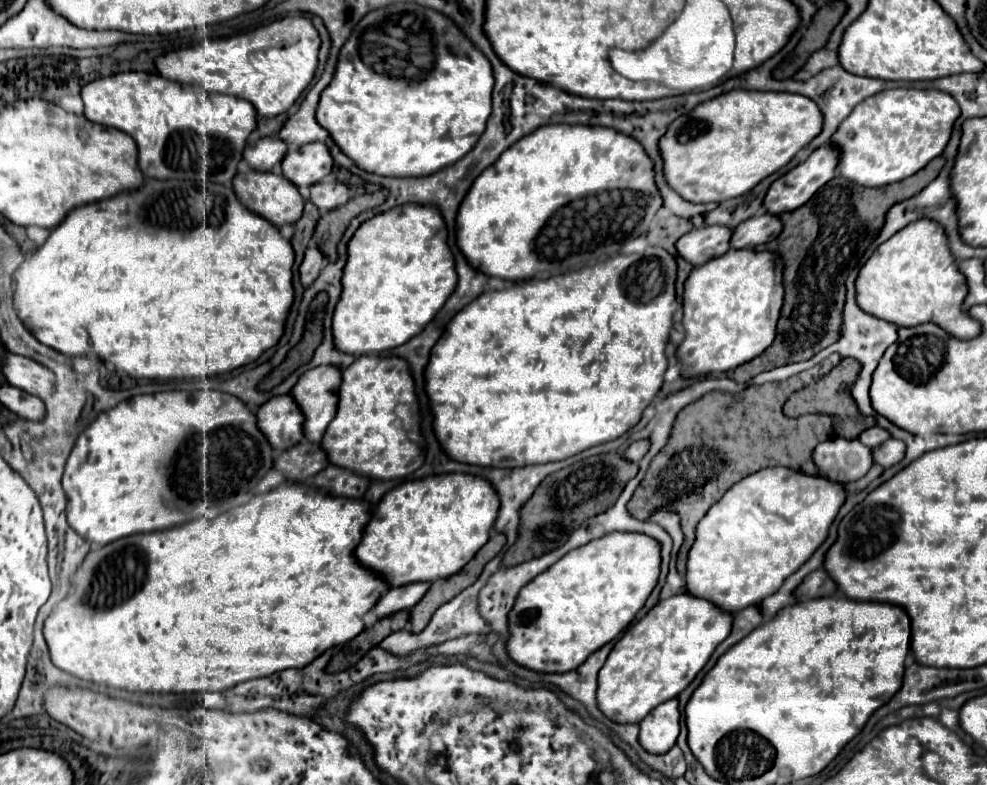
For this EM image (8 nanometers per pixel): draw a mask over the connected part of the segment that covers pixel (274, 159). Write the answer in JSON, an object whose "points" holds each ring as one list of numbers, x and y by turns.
{"points":[[259,138,245,146,243,158,249,162,253,170,269,172,283,160,285,150,287,150,287,144,281,142,279,138]]}

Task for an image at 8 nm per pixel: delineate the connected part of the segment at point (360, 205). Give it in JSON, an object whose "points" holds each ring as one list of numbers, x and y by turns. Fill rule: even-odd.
{"points":[[363,194,363,196,355,196,345,206,339,206,339,208,327,212,325,216,321,216,321,220,317,222,317,228,315,228,315,238,319,238,317,246,329,262,337,260,335,248,337,248,337,242,343,236,345,228,349,226,349,222,357,214,375,208,377,204,379,204,379,200,375,198,375,194]]}

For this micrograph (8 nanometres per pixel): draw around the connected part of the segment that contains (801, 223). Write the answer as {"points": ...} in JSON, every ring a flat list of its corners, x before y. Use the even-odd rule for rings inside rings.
{"points":[[933,158,925,168,917,174,909,176,909,180,901,180,897,184,889,184,885,188,861,188,853,182,837,176,829,180,807,204,793,210,791,214,781,214,783,232,775,240,757,246,755,250,777,252,783,258,783,308,777,322,777,334,773,344,759,354,757,358,741,364,735,370,735,382,747,384,753,376,773,370,777,366,789,362,801,362,813,358,819,350,833,344,839,336,841,328,841,312,845,304,845,278,851,268,855,268,867,250,867,246,875,240,885,220,885,212,895,202,907,200,909,196,921,192,933,176,943,168,945,158]]}

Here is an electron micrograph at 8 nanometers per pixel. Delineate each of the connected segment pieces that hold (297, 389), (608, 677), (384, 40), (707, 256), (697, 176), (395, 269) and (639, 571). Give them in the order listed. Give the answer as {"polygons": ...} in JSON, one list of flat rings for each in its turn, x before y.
{"polygons":[[[311,368,301,374,293,386,291,396,305,416,305,440,311,444,321,442,325,428,337,410,337,388,341,384,339,368]],[[679,594,661,600,613,646,599,672,597,706,615,724,639,724,653,708,677,698,731,632,731,616,707,600]],[[393,4,389,8,369,12,369,16,365,16,357,24,357,28,353,28,351,38,341,48,335,76,331,84,325,88,325,92,321,94,321,100,317,106,317,122,321,128,329,132,329,136,341,148,341,152,347,154,357,164,357,168,379,176,391,176,391,178,421,178,421,176,431,176,451,166,453,162,461,160,477,144,477,140,485,132,485,122,491,114,491,88,493,88,491,64,483,58,479,50,473,48,473,44,469,44,463,32,447,16,441,16,439,12,433,12,429,8,421,8,417,4]],[[701,226,685,236,681,236,675,244,677,254,685,258,691,266,701,266,713,258,723,256,729,250,729,228,721,226]],[[731,90,699,104,689,114,683,114,673,120,673,124,669,124,665,136,659,140,663,176,665,182,687,202,725,202,743,196,763,178,783,168,801,148,809,144,809,140,813,140,813,136,817,136,817,132,821,132,821,112,813,100,801,94]],[[405,204,405,208,393,208,363,222,347,244,347,264,341,278,341,298,333,314,333,344,335,350,351,354,355,358,367,354,381,354,397,348,413,338,433,316,441,310,441,304,449,298,457,284,455,262,447,248,445,222,437,208,421,208]],[[613,532,613,536,603,536,601,540,593,540,567,552,559,562,521,588,507,618,509,638,505,648,509,658,533,672,565,674,579,668,593,652,617,638,631,624,657,584,659,564,661,556,657,540,633,532]]]}

